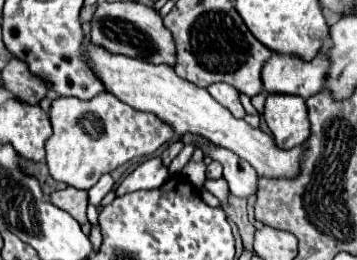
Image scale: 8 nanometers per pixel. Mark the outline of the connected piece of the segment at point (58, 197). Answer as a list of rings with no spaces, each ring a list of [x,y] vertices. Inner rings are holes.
[[[66,187],[62,191],[54,191],[50,195],[50,203],[60,207],[62,211],[68,211],[82,227],[82,231],[88,235],[90,233],[90,221],[86,219],[86,205],[88,205],[88,193],[74,189],[74,187]]]

